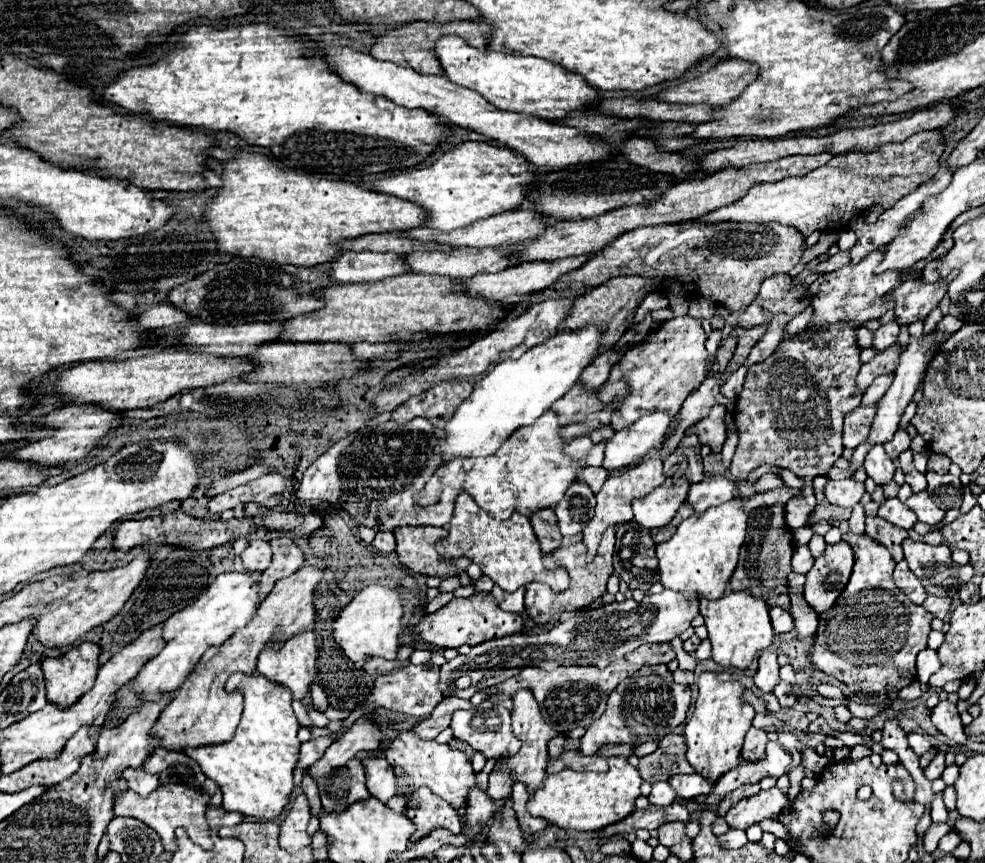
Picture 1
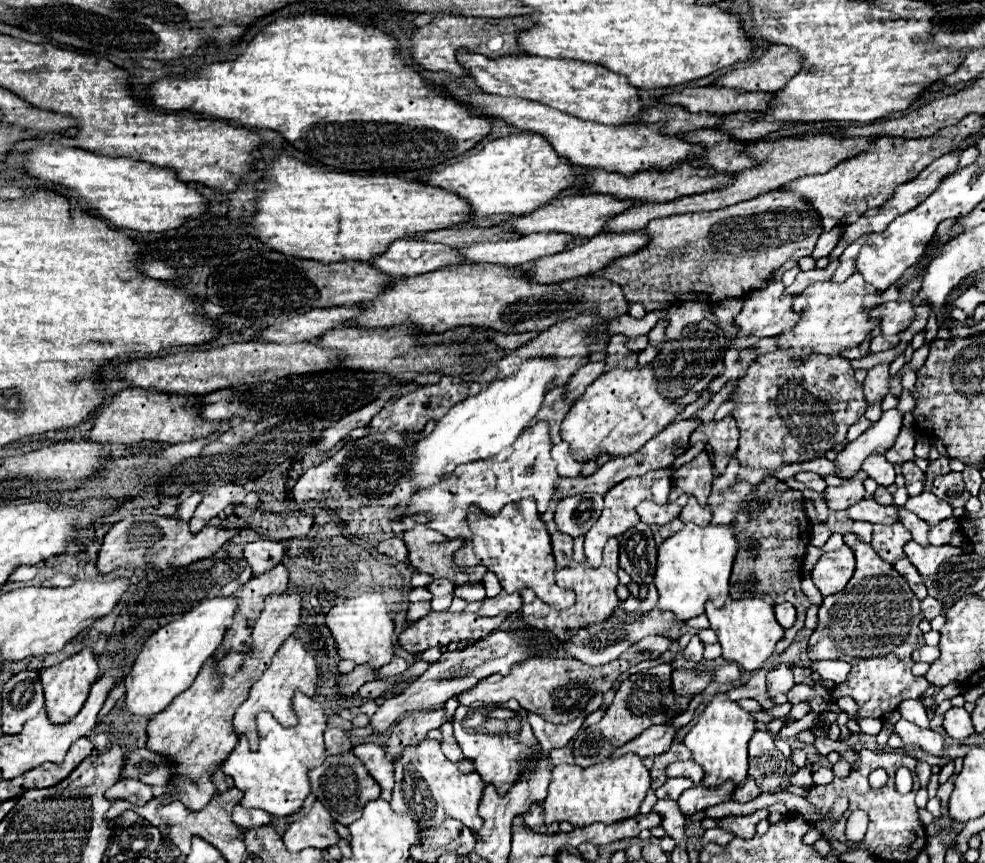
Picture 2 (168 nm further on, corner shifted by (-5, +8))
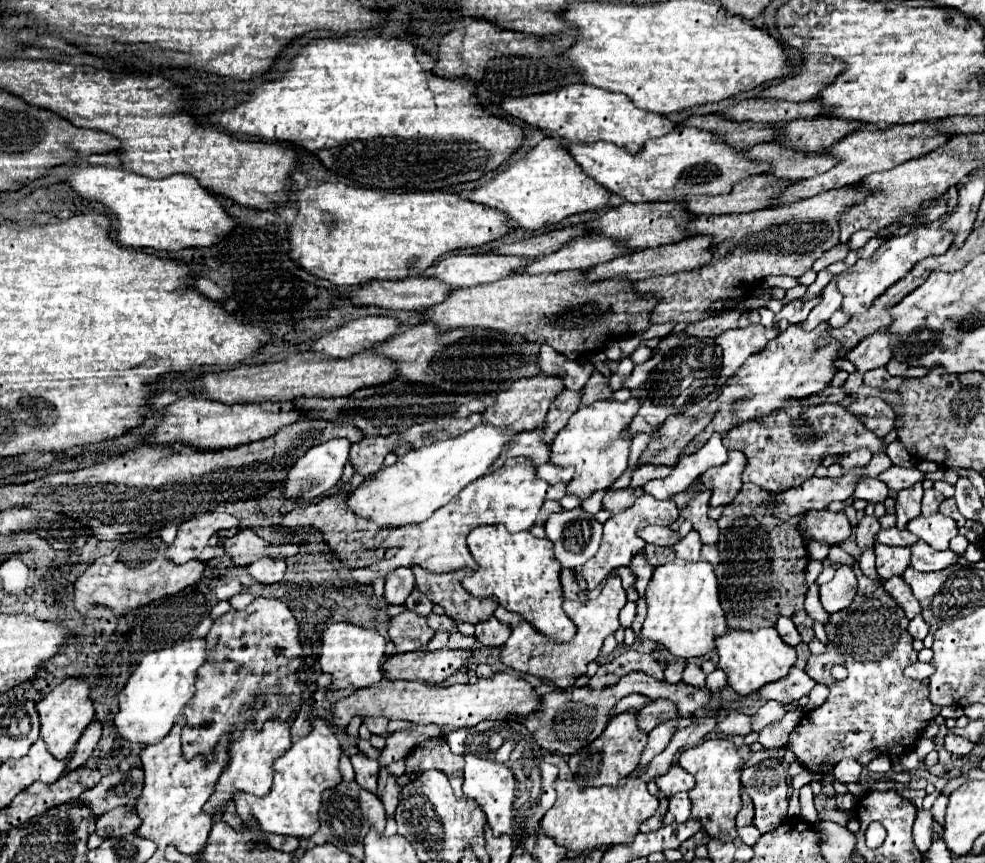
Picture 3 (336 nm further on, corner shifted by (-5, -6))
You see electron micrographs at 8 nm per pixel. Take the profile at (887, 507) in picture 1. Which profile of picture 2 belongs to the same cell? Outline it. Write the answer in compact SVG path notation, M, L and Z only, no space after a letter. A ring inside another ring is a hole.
M898 508L902 512L902 524L912 532L912 538L914 542L918 542L920 546L930 546L928 542L928 530L930 526L926 522L922 522L918 516L914 516L912 512L906 512L906 508Z

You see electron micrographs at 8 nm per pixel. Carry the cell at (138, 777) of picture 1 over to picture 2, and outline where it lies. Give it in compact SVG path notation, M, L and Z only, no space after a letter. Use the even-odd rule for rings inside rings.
M118 780L108 792L106 792L106 800L114 802L114 800L128 800L134 806L138 804L146 804L148 800L152 800L152 788L142 784L140 780Z

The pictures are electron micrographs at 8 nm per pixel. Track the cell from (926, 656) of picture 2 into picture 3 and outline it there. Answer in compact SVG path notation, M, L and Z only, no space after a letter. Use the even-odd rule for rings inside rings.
M916 662L912 666L908 666L904 670L906 676L910 678L916 678L916 680L924 680L924 678L930 678L934 674L934 666L932 664L924 664L924 662Z

